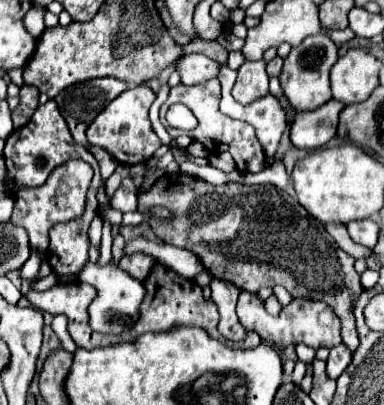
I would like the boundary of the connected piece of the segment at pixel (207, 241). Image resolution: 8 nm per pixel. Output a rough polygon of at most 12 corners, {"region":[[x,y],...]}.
{"region":[[165,175],[153,233],[243,291],[327,303],[359,345],[363,287],[325,225],[273,185]]}

